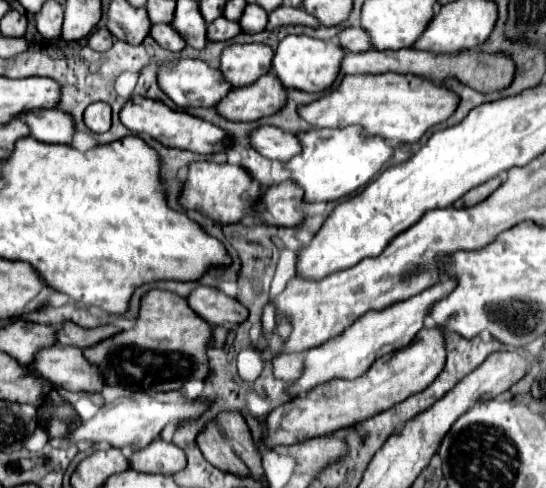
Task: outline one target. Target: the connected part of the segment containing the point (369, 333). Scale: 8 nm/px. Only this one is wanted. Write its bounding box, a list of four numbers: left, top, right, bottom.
[290,280,452,396]

